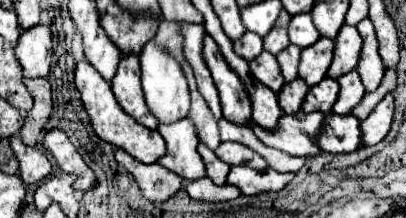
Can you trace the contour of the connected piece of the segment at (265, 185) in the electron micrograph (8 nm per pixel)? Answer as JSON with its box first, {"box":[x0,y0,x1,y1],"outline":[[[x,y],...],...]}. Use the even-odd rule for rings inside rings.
{"box":[227,166,295,196],"outline":[[[233,166],[227,182],[237,186],[241,190],[241,194],[255,196],[255,194],[263,194],[263,192],[283,190],[293,180],[293,176],[295,174],[281,174],[271,168],[261,172],[261,170],[253,170],[249,166]]]}

